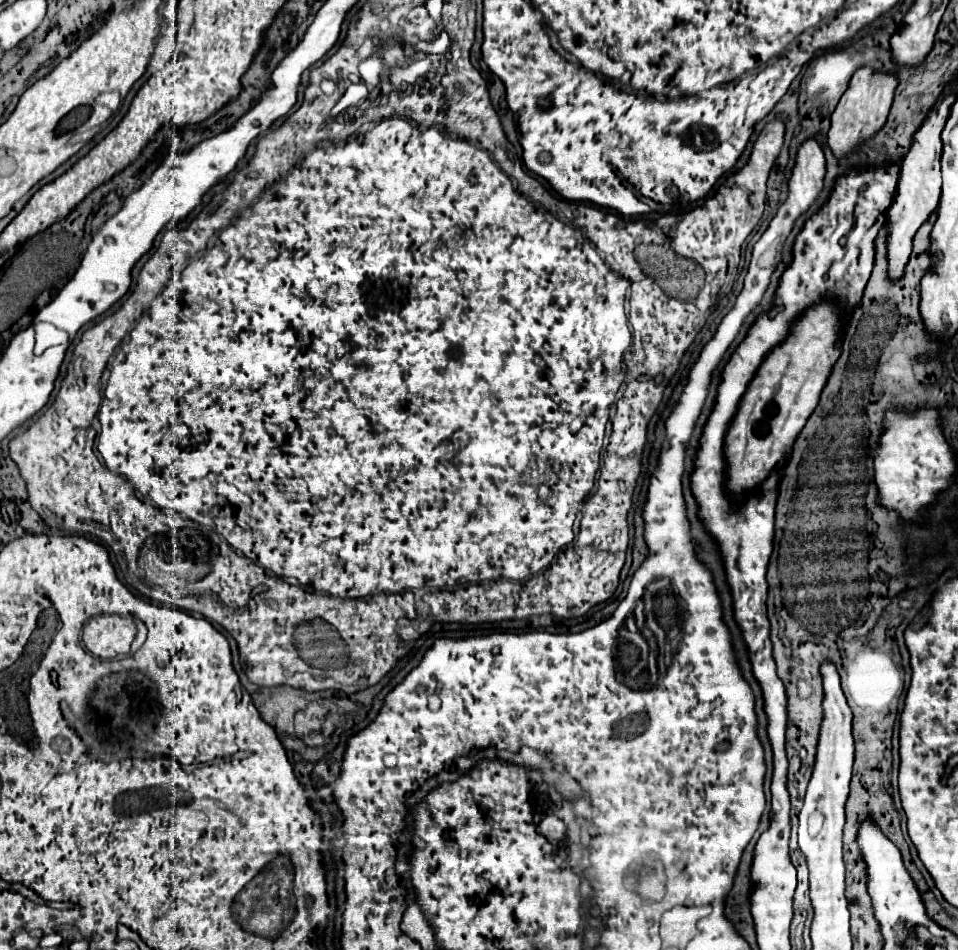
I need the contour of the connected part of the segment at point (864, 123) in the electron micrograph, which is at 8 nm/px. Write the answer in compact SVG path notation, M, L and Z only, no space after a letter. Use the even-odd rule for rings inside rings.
M862 66L854 72L848 90L842 94L836 110L832 112L832 128L828 132L828 146L836 156L846 156L866 138L874 136L886 122L888 110L892 106L894 88L898 86L896 74L876 72L870 66Z

